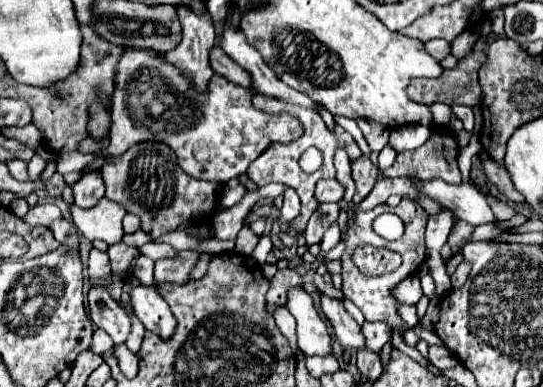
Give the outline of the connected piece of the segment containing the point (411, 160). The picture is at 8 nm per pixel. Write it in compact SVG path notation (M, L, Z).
M433 125L433 129L433 137L423 147L399 153L393 167L383 171L385 177L417 177L423 181L443 179L445 183L459 185L459 145L455 141L455 135L445 127Z

